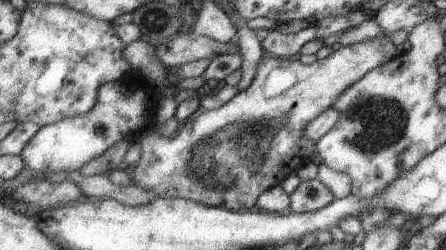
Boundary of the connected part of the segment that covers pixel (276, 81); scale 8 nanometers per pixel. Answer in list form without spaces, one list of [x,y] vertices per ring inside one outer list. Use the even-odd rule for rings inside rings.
[[[384,33],[358,44],[343,46],[312,65],[303,65],[297,57],[280,58],[265,53],[252,84],[231,101],[216,110],[201,109],[197,116],[184,122],[172,138],[160,136],[156,128],[146,130],[139,141],[142,145],[142,157],[129,168],[133,184],[162,198],[183,198],[236,212],[252,211],[263,192],[278,186],[306,163],[322,163],[315,143],[303,137],[305,126],[331,108],[340,95],[365,77],[368,71],[393,59],[396,50],[397,46],[392,43],[391,35]]]

